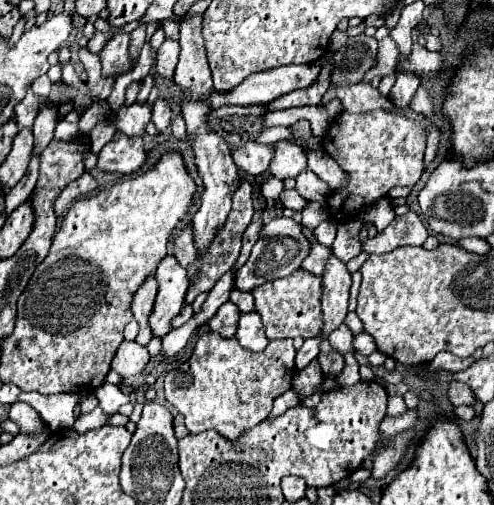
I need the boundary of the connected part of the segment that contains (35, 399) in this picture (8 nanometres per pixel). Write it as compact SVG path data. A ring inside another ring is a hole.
M22 393L18 401L26 401L32 405L40 417L48 423L52 431L56 429L66 429L74 425L74 407L78 405L78 395L76 393L56 393L56 395L42 395L42 393Z

